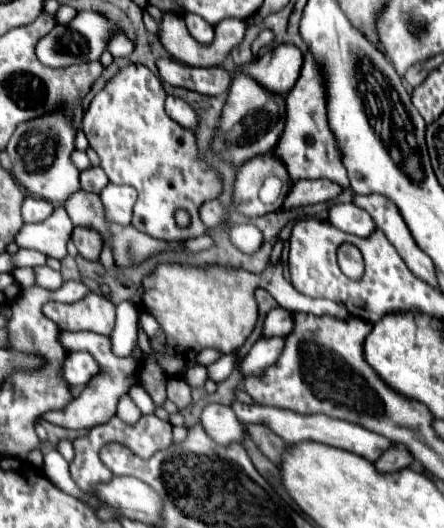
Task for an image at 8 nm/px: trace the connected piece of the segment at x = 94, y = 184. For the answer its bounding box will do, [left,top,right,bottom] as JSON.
[81,166,109,194]

